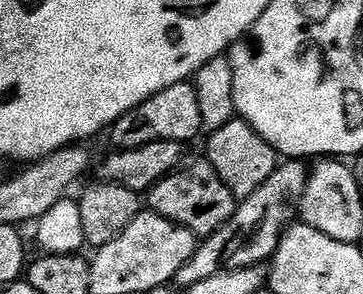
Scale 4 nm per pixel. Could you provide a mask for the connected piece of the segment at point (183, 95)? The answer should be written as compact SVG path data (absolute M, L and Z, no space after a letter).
M192 81L171 84L171 88L163 88L151 100L139 104L131 112L127 112L111 127L113 146L119 150L138 150L147 144L156 142L180 142L189 144L192 138L203 134L202 109L199 108L199 98Z

